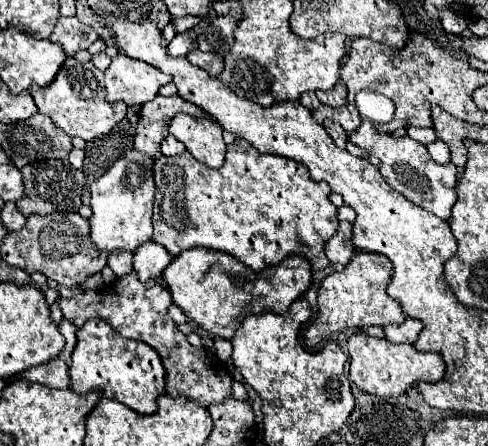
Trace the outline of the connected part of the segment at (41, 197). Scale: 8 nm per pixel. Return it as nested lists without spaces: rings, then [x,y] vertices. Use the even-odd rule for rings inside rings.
[[[42,160],[28,164],[22,168],[22,180],[24,180],[24,198],[16,202],[18,210],[24,216],[40,214],[48,216],[52,212],[78,212],[82,206],[82,190],[86,184],[86,178],[82,170],[76,170],[70,166],[68,160]]]

